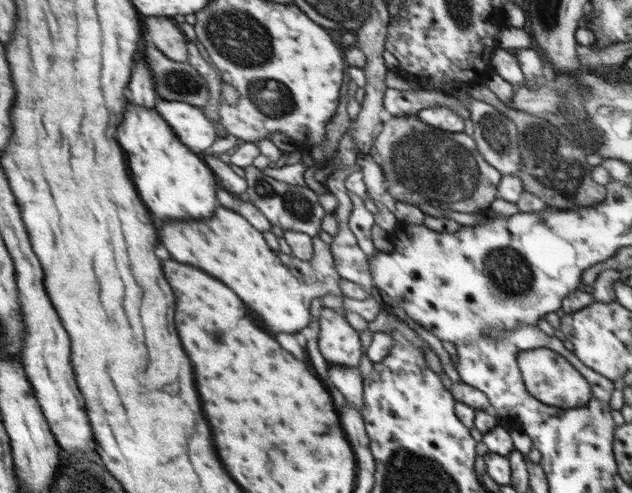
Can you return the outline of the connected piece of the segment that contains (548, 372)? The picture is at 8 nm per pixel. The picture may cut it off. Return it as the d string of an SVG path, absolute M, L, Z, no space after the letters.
M539 347L519 351L517 364L527 391L538 401L562 409L582 407L590 401L590 383L563 355L546 347Z

